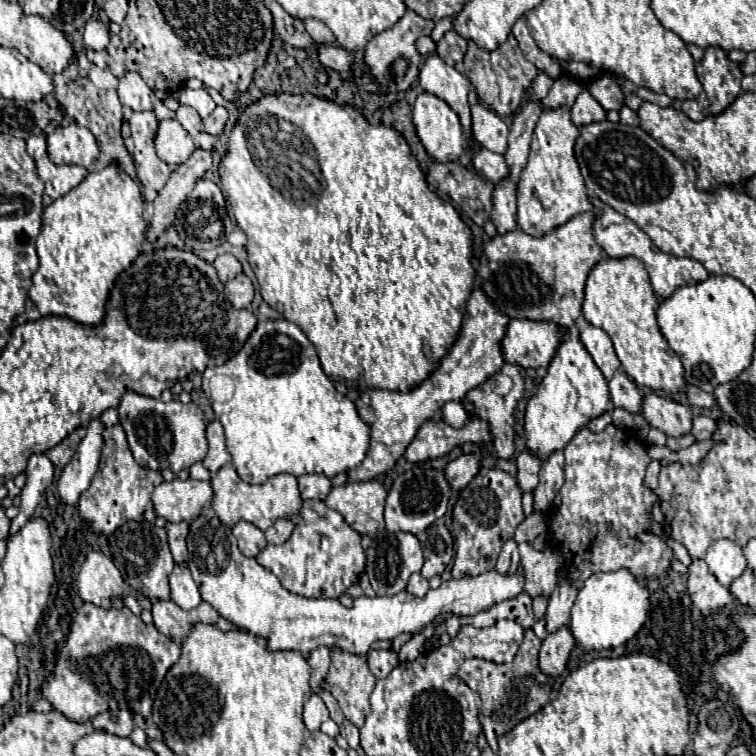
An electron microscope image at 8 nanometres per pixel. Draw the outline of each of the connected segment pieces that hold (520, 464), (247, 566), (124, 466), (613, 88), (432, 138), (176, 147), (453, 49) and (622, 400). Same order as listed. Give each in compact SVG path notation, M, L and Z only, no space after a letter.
M529 450L521 452L515 460L517 466L517 484L523 492L533 492L539 484L539 468L541 468L541 460L537 456L533 456Z
M205 512L191 522L189 536L187 536L187 550L189 550L189 570L191 570L195 584L199 584L201 598L205 602L209 602L223 618L231 620L237 628L245 628L247 632L265 638L269 650L297 650L301 654L307 654L311 650L315 650L317 646L333 646L335 644L345 652L365 658L369 646L375 640L391 640L403 632L415 634L443 612L471 616L471 614L491 608L497 602L515 598L517 594L523 592L523 574L521 572L503 576L495 570L491 570L491 572L479 574L475 578L469 576L469 578L461 578L461 580L453 578L449 582L443 582L437 590L429 590L423 598L411 596L409 592L401 592L397 596L375 596L375 598L361 596L355 600L353 608L345 608L339 600L325 600L325 598L317 600L317 598L297 596L297 594L291 594L289 590L285 590L281 586L281 582L277 580L277 576L273 572L269 572L267 568L263 568L261 564L257 564L255 558L243 556L237 548L237 540L231 532L231 526L221 524L221 520L211 512L209 514Z
M115 424L103 430L103 454L101 456L103 458L99 462L99 468L91 480L91 486L81 494L77 510L79 510L81 520L93 532L109 536L129 520L143 520L143 514L153 508L151 492L155 490L155 486L163 482L163 478L159 470L143 468L135 462L121 424Z
M603 74L601 78L595 78L593 82L587 84L589 92L593 94L593 98L605 108L605 110L619 110L623 106L623 92L619 88L619 84L613 82L613 78L609 74Z
M423 92L417 96L417 100L413 104L413 124L415 124L415 130L421 138L427 154L431 158L435 158L437 162L455 162L467 148L467 138L463 136L463 126L459 122L459 116L451 110L451 106L445 100L437 98L429 92Z
M161 120L155 148L161 160L165 160L169 166L177 166L193 154L195 144L193 136L177 120Z
M455 30L445 32L445 36L437 42L437 54L451 66L461 62L465 50L467 50L467 40L463 40L463 36L459 36Z
M619 368L613 378L609 380L609 392L611 392L611 400L615 408L623 408L629 410L631 414L641 412L641 392L635 386L635 382Z

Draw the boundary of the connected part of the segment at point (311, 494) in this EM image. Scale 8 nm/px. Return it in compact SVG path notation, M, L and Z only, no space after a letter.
M303 474L297 478L303 500L325 500L331 492L331 478L319 474Z

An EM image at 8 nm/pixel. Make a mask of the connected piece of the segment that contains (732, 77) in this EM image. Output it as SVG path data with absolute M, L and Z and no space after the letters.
M707 48L703 60L697 64L697 76L703 84L703 92L681 104L681 110L691 120L703 120L709 114L723 112L741 94L743 72L739 64L727 58L721 48Z

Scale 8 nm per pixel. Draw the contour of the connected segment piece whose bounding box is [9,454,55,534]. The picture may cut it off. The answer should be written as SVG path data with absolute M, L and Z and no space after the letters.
M33 454L29 458L25 474L27 474L27 484L25 484L25 488L21 492L21 506L19 506L21 512L19 512L17 518L13 518L9 534L19 532L19 528L23 528L23 524L33 516L33 510L39 504L41 494L53 482L55 468L53 468L51 460L45 454Z

